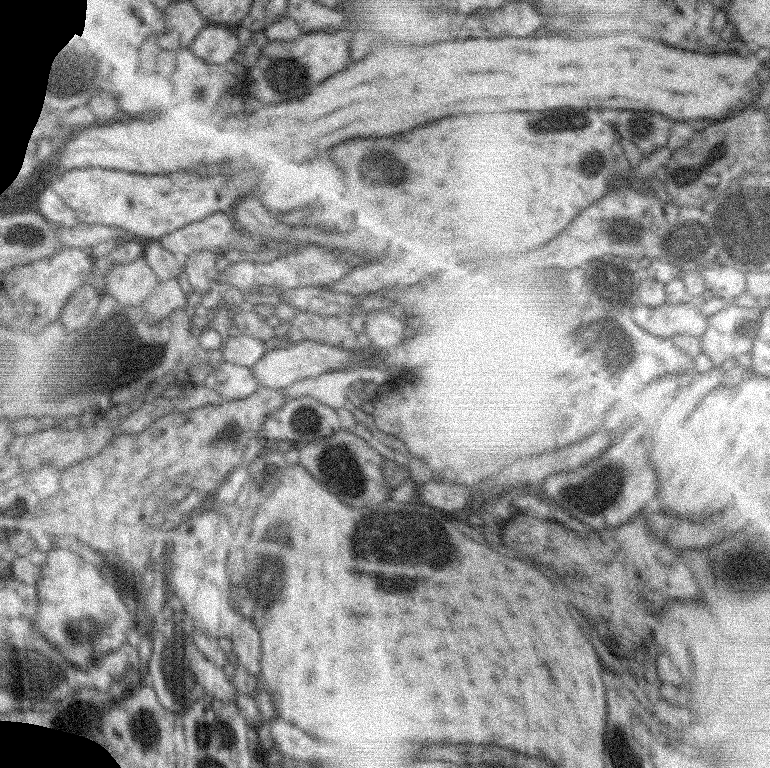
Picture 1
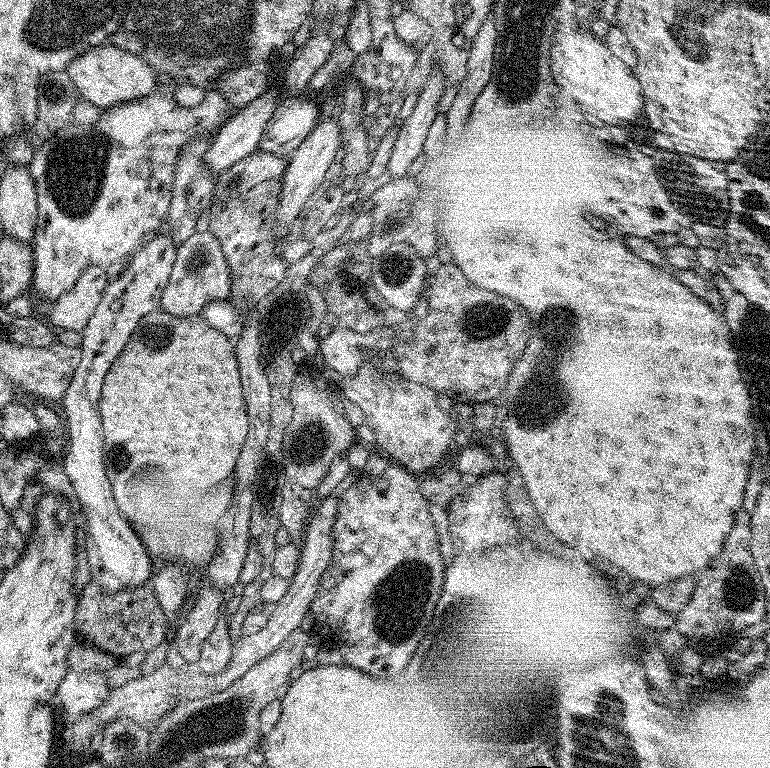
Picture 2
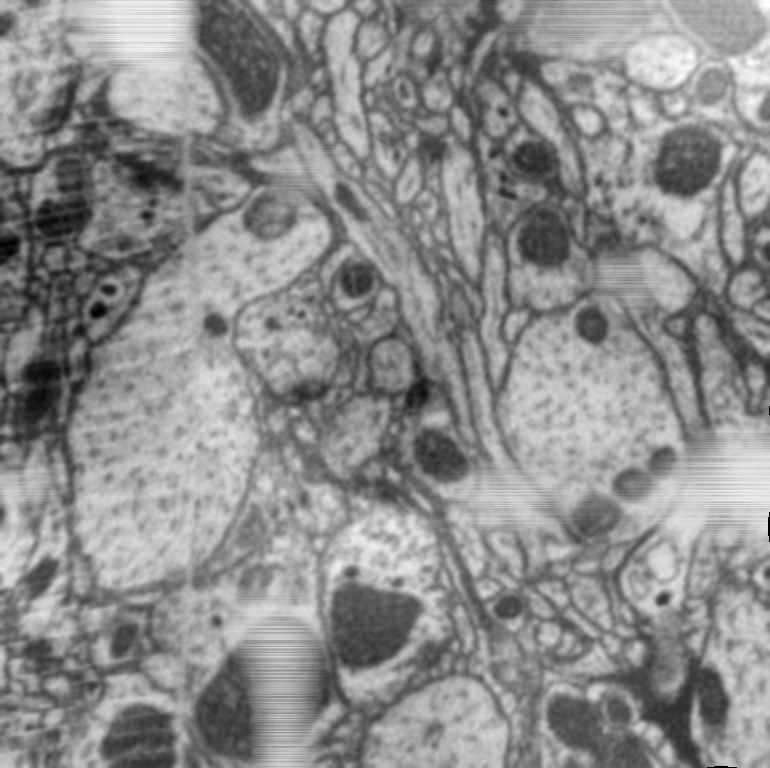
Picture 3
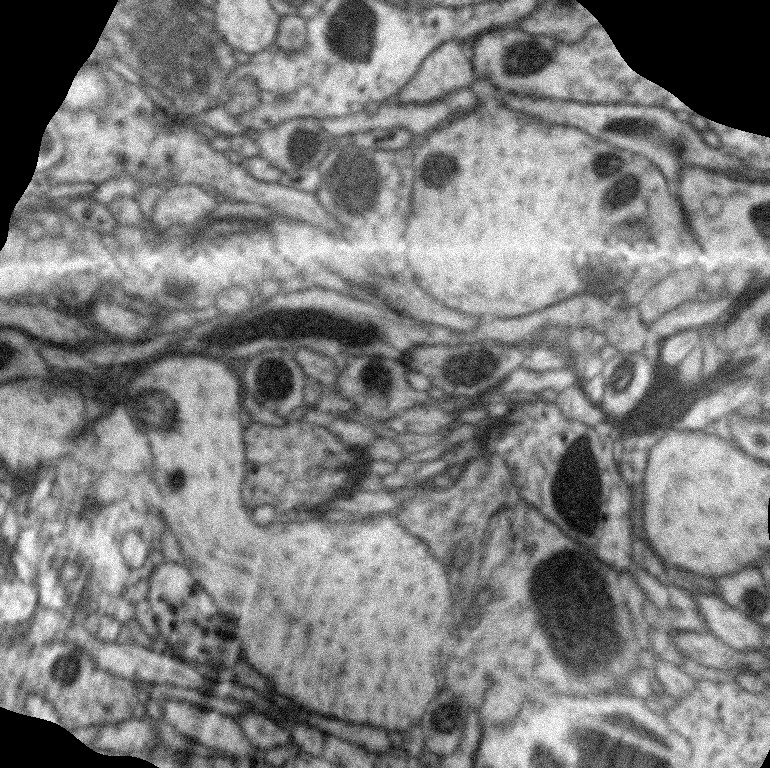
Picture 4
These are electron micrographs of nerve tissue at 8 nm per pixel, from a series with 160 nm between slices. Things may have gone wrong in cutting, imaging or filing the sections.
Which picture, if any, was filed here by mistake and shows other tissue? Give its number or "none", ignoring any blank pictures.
none

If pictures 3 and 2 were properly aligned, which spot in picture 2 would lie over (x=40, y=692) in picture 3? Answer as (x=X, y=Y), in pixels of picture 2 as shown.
(x=716, y=690)

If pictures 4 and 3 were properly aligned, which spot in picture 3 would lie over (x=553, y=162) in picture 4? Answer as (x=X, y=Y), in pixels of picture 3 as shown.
(x=646, y=423)

